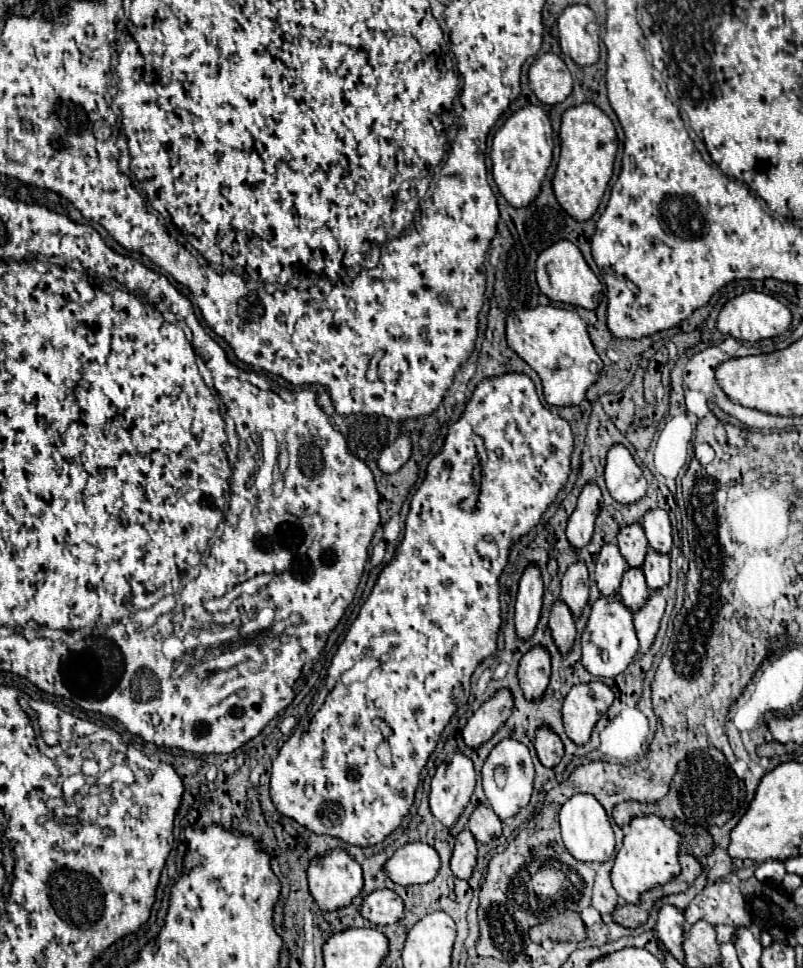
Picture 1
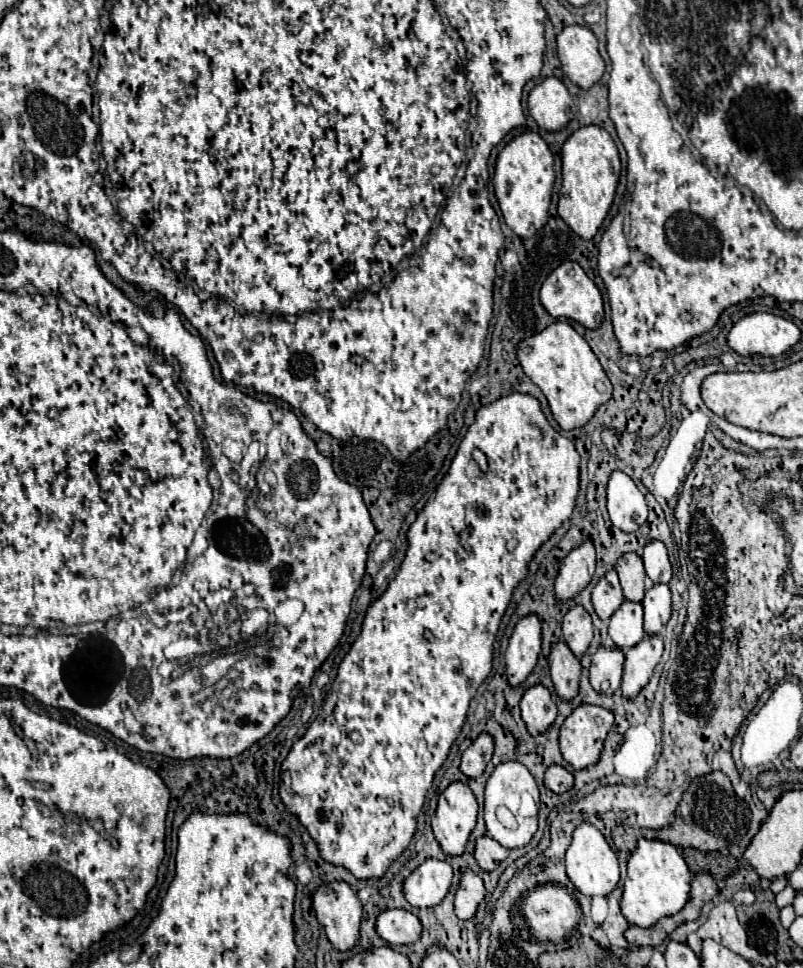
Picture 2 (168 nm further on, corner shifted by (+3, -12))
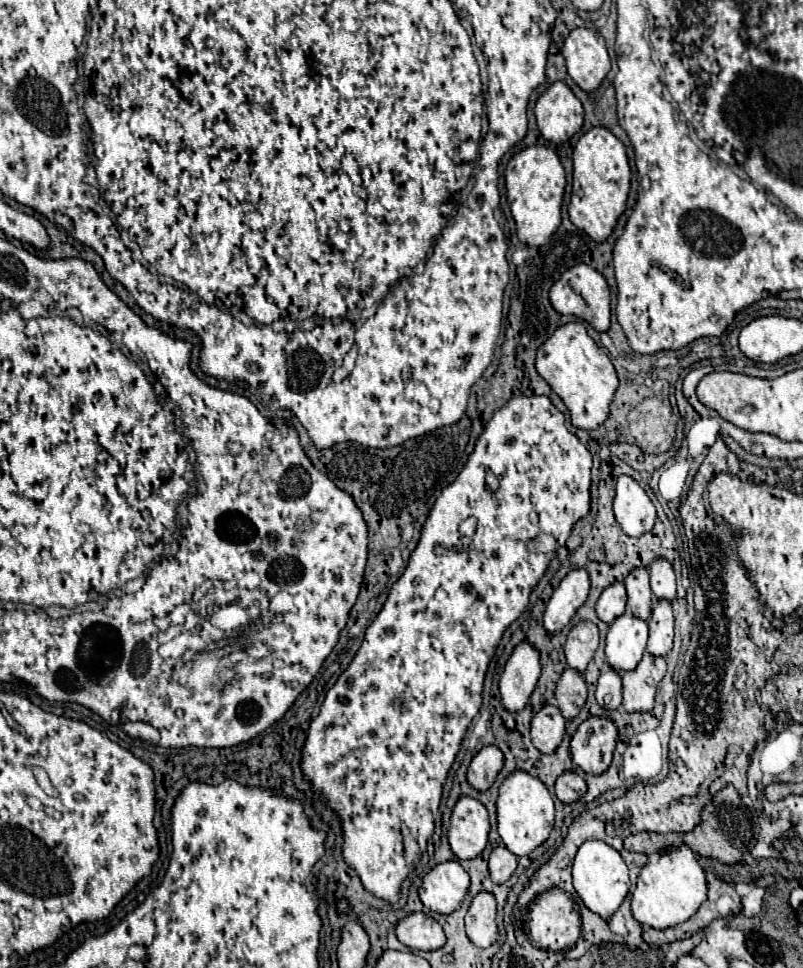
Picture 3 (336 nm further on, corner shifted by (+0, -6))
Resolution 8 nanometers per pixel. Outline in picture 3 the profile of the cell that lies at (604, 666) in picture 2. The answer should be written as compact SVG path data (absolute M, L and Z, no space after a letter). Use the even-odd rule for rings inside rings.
M609 669L599 677L595 697L603 709L617 709L621 705L621 677L617 671Z

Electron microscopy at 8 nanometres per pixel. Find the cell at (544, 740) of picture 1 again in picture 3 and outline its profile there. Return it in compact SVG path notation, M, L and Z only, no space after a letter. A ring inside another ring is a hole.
M575 771L563 773L557 783L555 783L555 793L559 797L561 803L575 803L581 797L585 797L587 793L587 783L581 775L577 775Z

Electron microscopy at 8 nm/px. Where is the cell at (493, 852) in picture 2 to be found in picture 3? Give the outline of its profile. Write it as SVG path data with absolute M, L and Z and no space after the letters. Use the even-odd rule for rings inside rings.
M495 847L491 857L489 857L489 873L491 873L491 881L495 885L505 883L507 879L511 879L511 875L517 869L517 857L505 847Z

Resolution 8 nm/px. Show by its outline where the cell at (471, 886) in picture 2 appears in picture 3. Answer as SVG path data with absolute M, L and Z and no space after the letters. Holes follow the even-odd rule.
M479 893L465 917L465 927L467 927L467 935L469 939L479 947L485 949L489 945L493 945L499 937L499 929L497 929L497 903L495 897L491 893Z

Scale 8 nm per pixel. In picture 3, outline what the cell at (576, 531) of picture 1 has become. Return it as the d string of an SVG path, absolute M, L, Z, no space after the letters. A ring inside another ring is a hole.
M585 569L569 571L569 575L555 589L547 603L543 627L549 635L559 635L565 625L573 619L577 609L585 603L589 595L589 575Z

